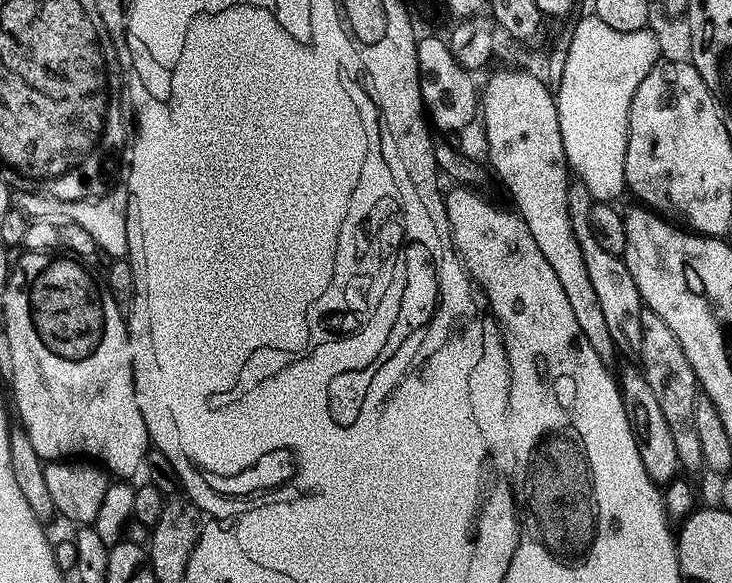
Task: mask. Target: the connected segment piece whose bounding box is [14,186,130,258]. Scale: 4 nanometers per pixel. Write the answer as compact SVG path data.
M113 187L105 196L97 196L95 200L54 200L51 196L43 195L35 190L20 190L14 196L14 208L23 213L28 218L39 218L41 216L53 216L62 220L69 220L78 226L82 226L82 230L86 230L86 234L90 234L90 238L94 238L97 249L101 253L105 252L108 258L120 258L125 255L128 242L128 209L130 207L130 197L127 187Z

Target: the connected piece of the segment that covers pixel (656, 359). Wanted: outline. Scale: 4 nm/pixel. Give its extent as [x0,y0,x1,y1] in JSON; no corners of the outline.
[638,310,705,471]

